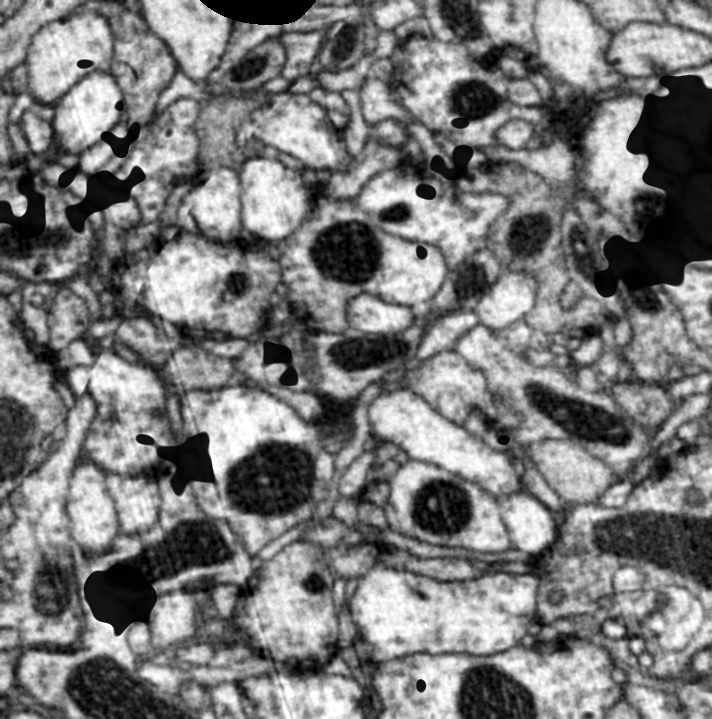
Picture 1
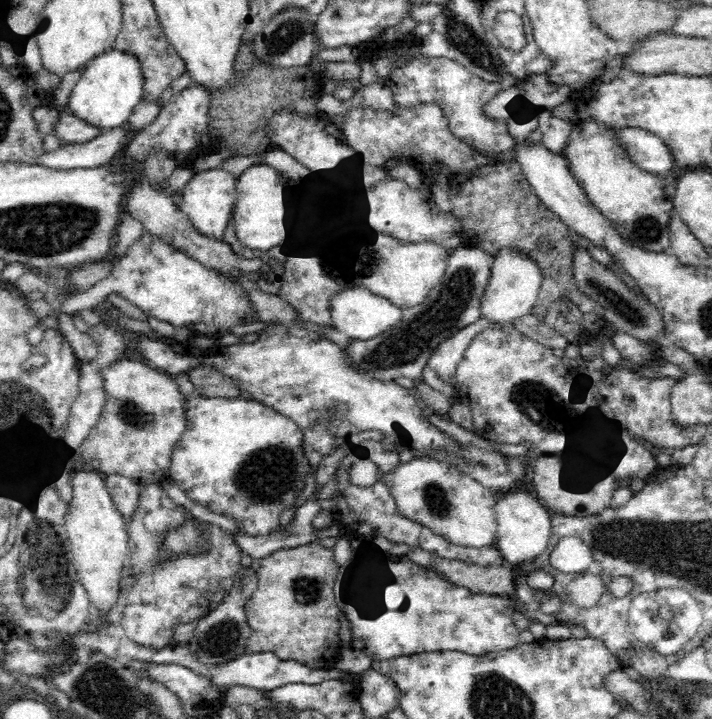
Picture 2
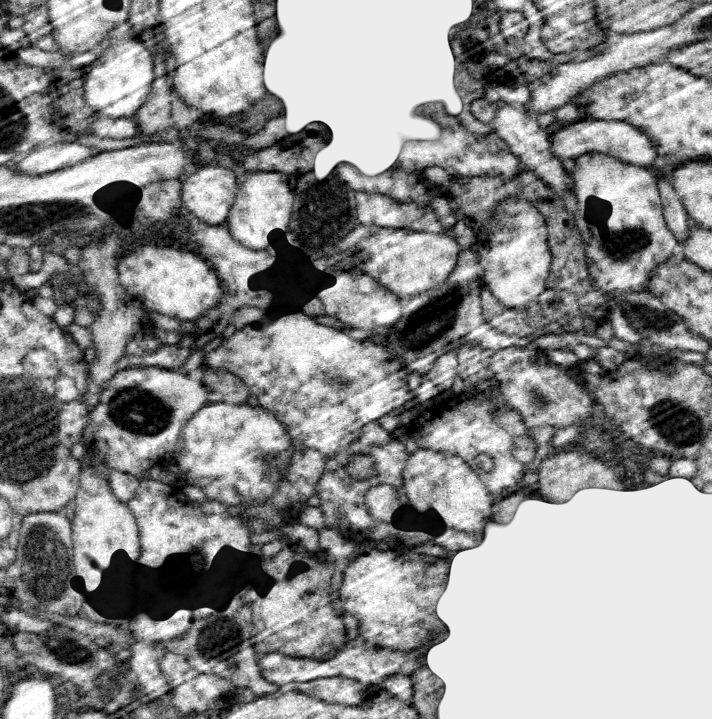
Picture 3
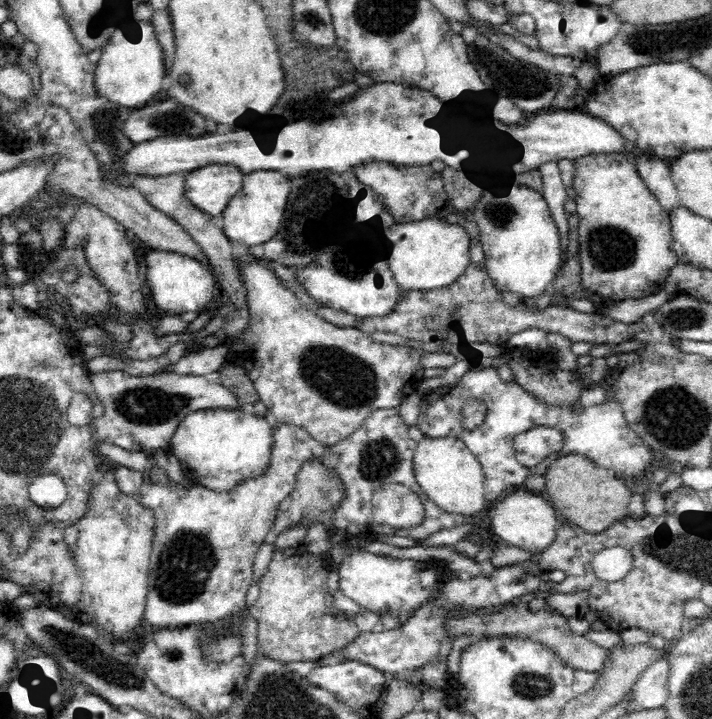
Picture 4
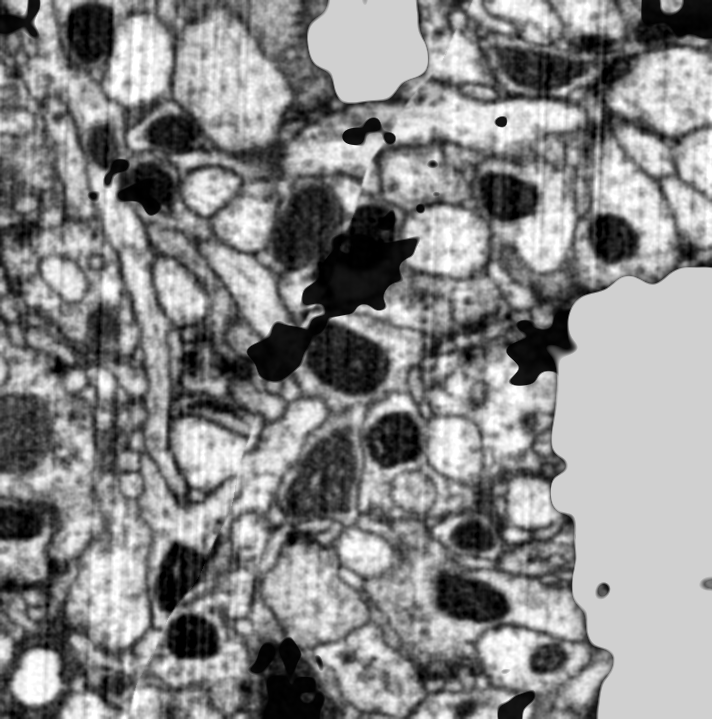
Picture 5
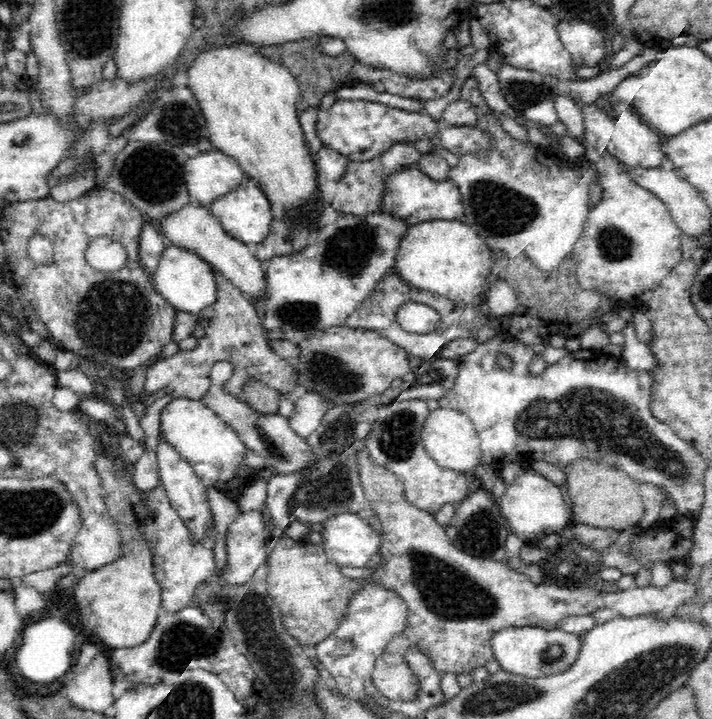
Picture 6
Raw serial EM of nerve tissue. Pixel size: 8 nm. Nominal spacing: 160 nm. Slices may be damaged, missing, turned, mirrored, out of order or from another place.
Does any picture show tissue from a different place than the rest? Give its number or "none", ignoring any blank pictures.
none

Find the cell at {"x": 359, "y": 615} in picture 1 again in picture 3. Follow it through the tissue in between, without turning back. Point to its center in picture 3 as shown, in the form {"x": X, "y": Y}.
{"x": 402, "y": 601}

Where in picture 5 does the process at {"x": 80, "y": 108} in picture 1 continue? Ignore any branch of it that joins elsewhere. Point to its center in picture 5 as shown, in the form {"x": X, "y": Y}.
{"x": 141, "y": 68}

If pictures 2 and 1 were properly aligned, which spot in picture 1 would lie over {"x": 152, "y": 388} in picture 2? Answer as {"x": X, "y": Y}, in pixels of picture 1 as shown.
{"x": 158, "y": 380}

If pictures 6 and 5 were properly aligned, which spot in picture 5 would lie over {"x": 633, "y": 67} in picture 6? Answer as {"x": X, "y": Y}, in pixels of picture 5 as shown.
{"x": 645, "y": 47}

